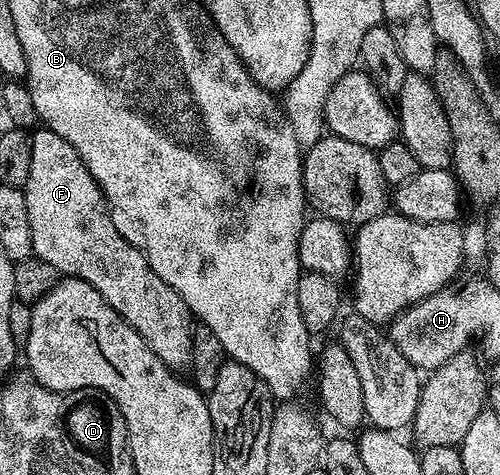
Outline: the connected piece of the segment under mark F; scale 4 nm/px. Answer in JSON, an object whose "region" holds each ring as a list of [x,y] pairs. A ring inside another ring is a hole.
{"region":[[[45,127],[35,128],[30,133],[30,143],[32,167],[28,171],[24,188],[28,199],[28,224],[32,227],[34,256],[44,259],[44,263],[52,263],[59,275],[79,277],[92,283],[92,287],[96,287],[96,291],[104,295],[107,303],[137,331],[140,339],[148,343],[148,347],[152,347],[154,354],[165,365],[189,366],[194,334],[189,307],[184,299],[180,299],[180,295],[176,295],[176,291],[172,291],[172,287],[168,287],[168,283],[164,283],[164,279],[160,279],[160,275],[156,275],[156,271],[152,271],[152,267],[148,267],[148,259],[144,259],[142,252],[132,247],[132,243],[128,243],[128,239],[124,239],[120,231],[116,231],[116,223],[112,223],[102,188],[98,186],[96,179],[92,179],[76,147],[60,139],[56,131]]]}

